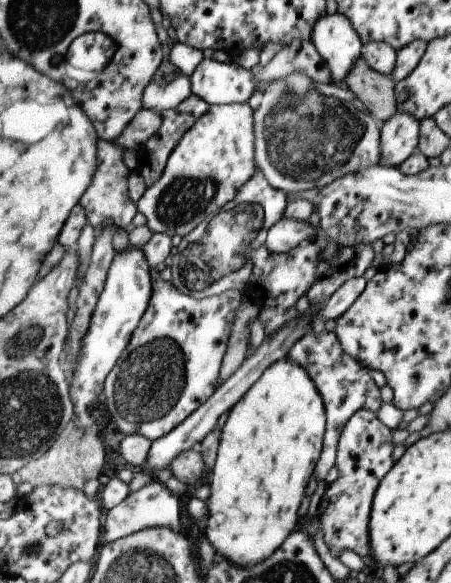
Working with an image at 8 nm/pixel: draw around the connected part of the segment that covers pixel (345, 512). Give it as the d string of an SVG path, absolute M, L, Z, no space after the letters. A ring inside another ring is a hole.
M358 409L340 431L335 452L338 477L326 485L315 514L331 556L337 557L342 549L352 549L352 552L368 562L367 526L371 500L380 479L394 464L391 457L391 432L369 409Z

